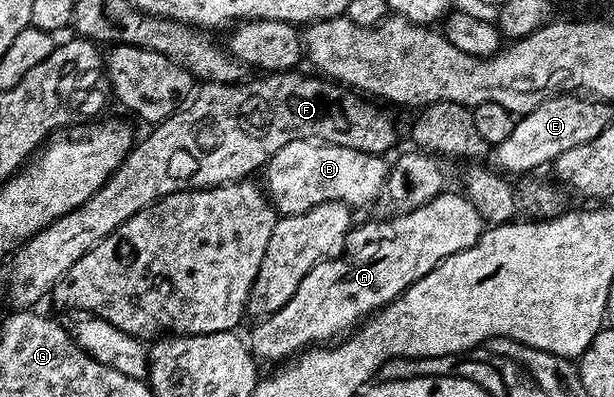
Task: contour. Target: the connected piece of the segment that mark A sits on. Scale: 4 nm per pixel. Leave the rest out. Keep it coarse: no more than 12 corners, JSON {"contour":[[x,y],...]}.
{"contour":[[439,192],[357,223],[250,339],[260,362],[351,333],[486,225]]}

